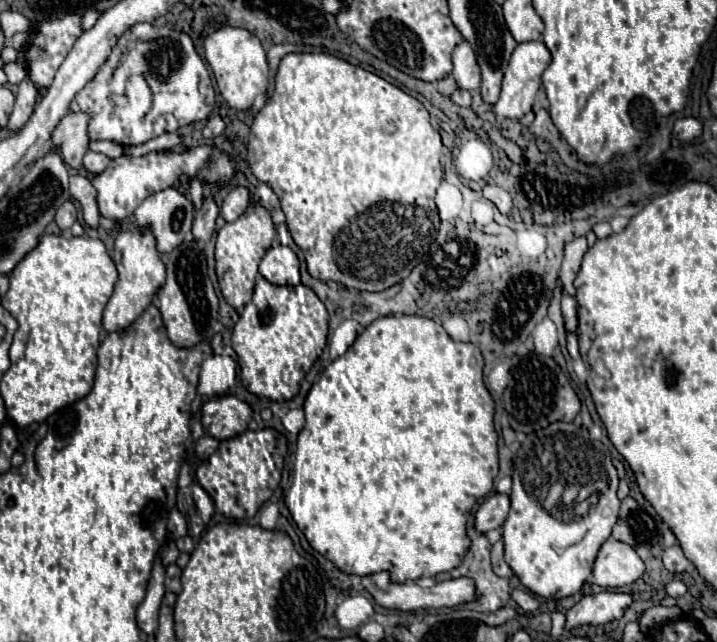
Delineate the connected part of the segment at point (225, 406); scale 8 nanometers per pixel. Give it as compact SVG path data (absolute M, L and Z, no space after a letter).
M232 394L212 398L202 406L202 426L218 440L242 434L251 419L252 408Z

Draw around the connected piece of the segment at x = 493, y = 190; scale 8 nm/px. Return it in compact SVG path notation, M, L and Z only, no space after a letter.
M486 184L486 186L482 188L482 194L484 194L484 198L488 198L490 202L494 202L496 208L498 208L502 214L510 214L510 210L512 210L512 198L510 198L510 194L508 194L504 188L494 186L494 184Z

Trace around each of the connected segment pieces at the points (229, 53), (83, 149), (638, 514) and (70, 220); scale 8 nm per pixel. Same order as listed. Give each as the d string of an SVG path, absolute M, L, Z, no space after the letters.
M222 26L206 36L204 40L204 52L206 60L214 72L214 78L218 82L218 90L228 102L228 106L236 110L248 110L254 102L254 98L260 92L266 92L268 88L268 64L266 64L266 52L260 44L260 40L244 30L234 26Z
M68 114L64 116L52 132L52 142L62 154L64 162L72 168L82 168L82 156L88 152L88 114Z
M628 496L622 500L620 516L612 530L612 538L630 544L632 548L638 548L640 544L654 548L662 540L662 528L664 522L656 514L656 510L652 510L650 506L640 506Z
M68 200L68 202L64 202L58 208L58 212L56 212L56 224L60 226L60 230L68 230L74 222L76 222L76 206Z

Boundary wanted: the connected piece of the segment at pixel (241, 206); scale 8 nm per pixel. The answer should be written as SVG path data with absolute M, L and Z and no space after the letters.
M236 186L228 192L228 196L224 198L222 202L222 208L220 208L220 216L226 220L226 222L234 222L246 208L248 208L248 202L250 202L250 192L246 186Z

